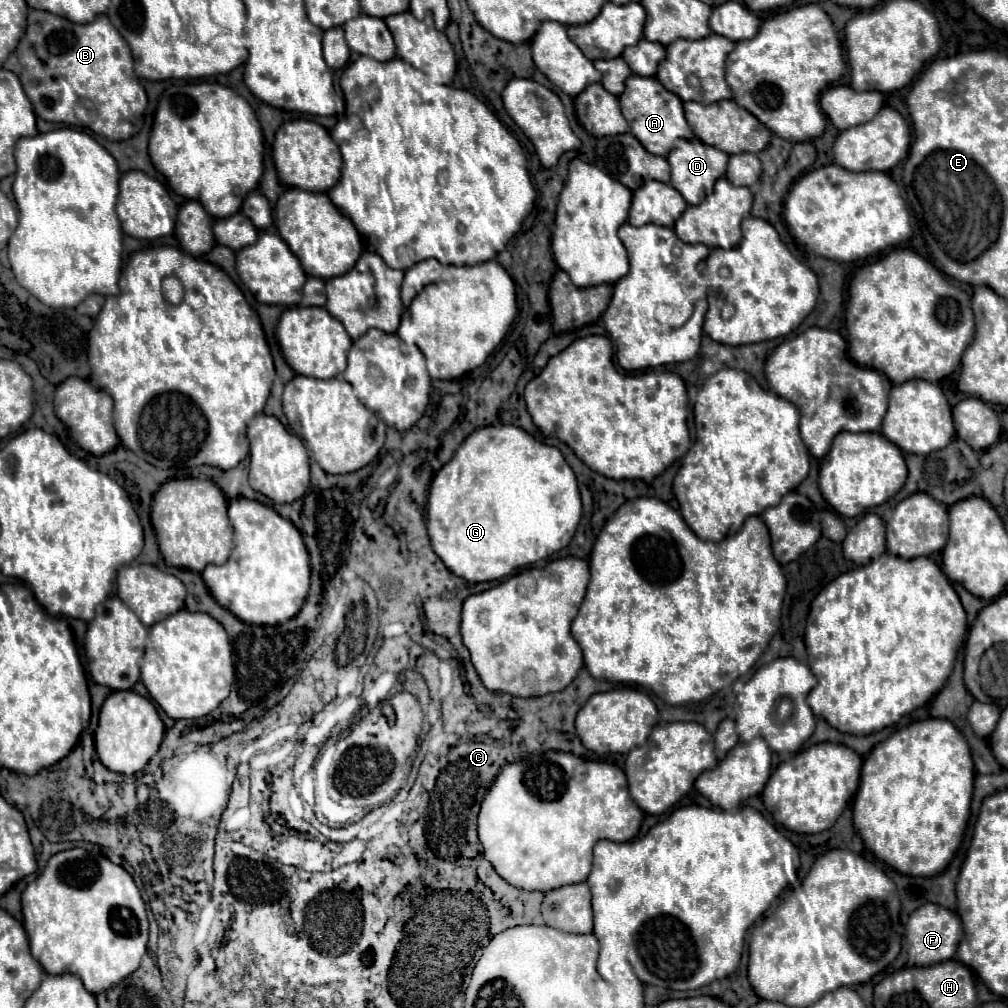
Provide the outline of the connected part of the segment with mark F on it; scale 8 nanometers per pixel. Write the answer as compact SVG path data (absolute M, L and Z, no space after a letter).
M932 902L922 904L920 908L916 908L910 914L908 924L906 924L906 934L904 934L908 958L914 966L932 966L932 964L954 958L960 938L962 938L960 918L952 910L938 906L938 904L932 904Z

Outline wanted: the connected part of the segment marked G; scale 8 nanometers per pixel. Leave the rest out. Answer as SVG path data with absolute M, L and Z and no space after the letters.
M500 424L486 426L486 428L478 428L474 430L454 452L452 460L448 464L444 464L444 468L440 468L440 472L434 476L432 486L430 486L430 496L428 496L428 536L432 542L434 552L440 556L440 560L458 576L462 576L464 580L468 580L470 584L474 582L484 582L484 580L498 580L508 576L512 570L516 570L518 566L526 566L526 564L534 564L554 552L558 552L560 548L568 546L568 542L572 540L576 526L580 522L580 514L582 514L582 504L580 504L580 492L578 492L578 484L576 484L576 476L572 472L572 468L566 464L562 452L554 446L542 444L538 440L534 440L526 430L518 428L515 425Z

